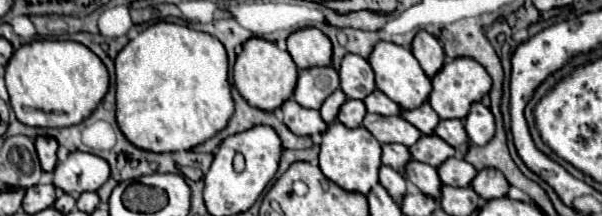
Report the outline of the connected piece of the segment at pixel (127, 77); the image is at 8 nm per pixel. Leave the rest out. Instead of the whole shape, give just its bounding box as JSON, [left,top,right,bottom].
[115,21,233,151]

